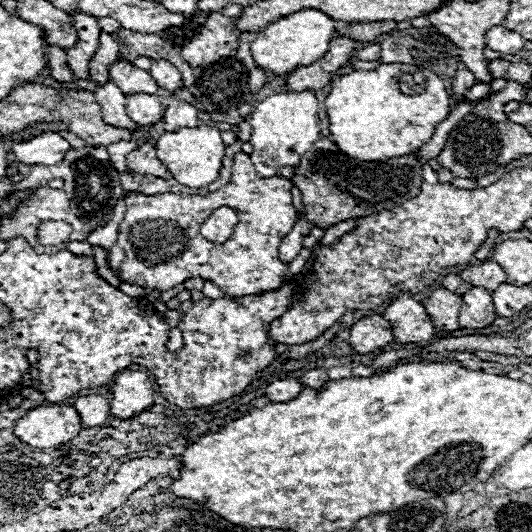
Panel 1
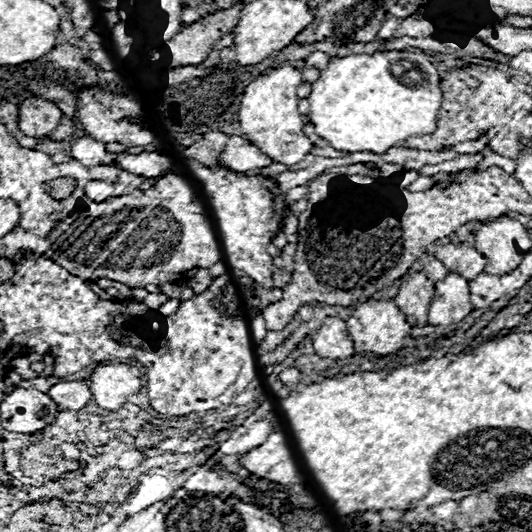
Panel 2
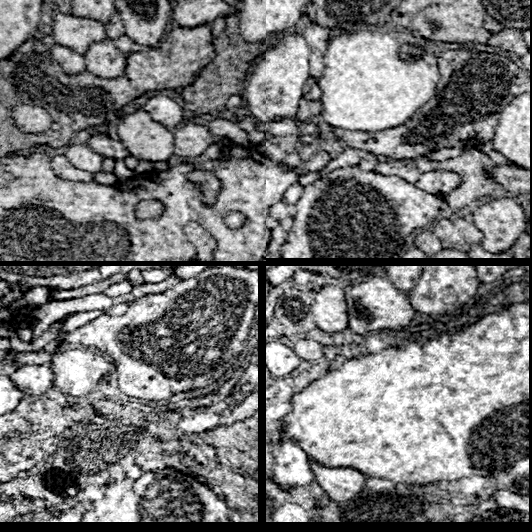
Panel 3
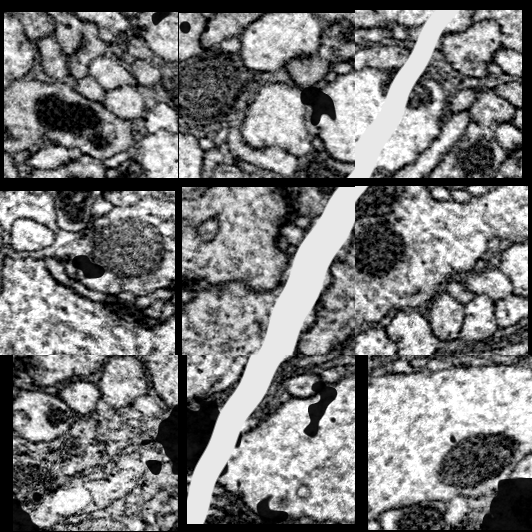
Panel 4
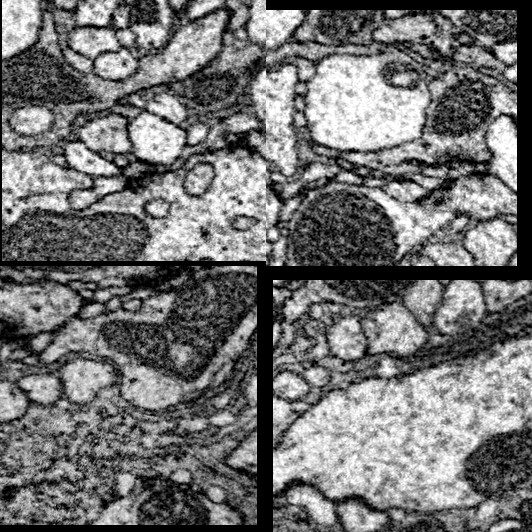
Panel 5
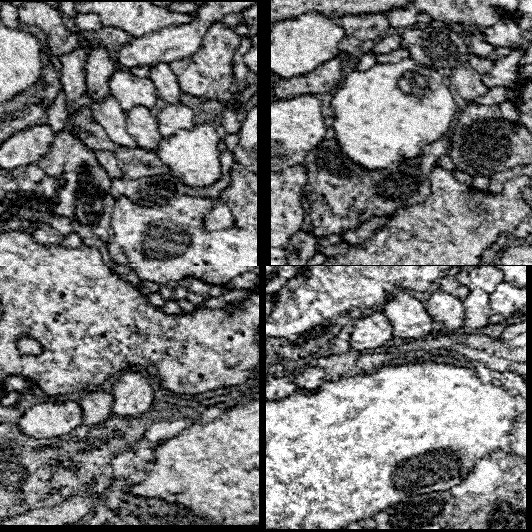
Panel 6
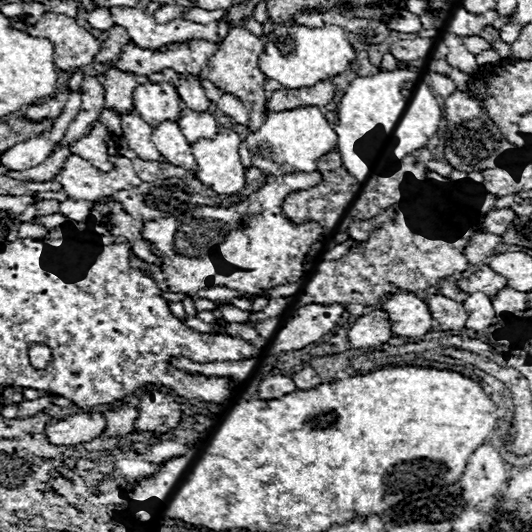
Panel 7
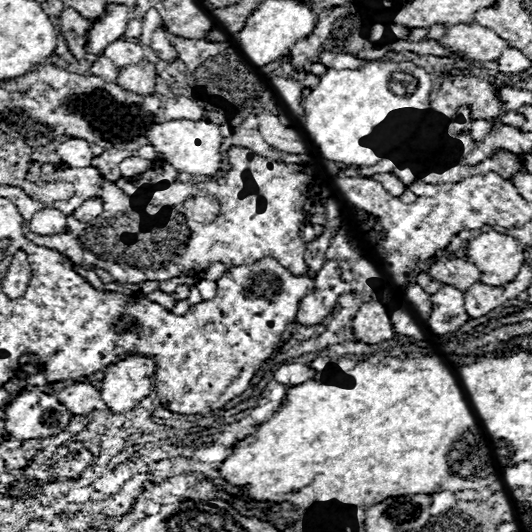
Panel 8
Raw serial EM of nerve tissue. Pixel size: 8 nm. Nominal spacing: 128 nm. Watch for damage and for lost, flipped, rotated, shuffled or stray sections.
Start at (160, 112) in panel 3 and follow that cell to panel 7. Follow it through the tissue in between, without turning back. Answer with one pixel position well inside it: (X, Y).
(195, 126)

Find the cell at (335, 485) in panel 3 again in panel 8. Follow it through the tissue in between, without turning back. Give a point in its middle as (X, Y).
(395, 515)

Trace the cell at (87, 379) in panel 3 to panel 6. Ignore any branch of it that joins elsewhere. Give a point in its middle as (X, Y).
(133, 395)

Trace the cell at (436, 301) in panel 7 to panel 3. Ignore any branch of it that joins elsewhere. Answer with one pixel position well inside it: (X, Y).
(404, 270)

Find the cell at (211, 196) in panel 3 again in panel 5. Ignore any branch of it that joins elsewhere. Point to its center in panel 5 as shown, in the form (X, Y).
(198, 180)

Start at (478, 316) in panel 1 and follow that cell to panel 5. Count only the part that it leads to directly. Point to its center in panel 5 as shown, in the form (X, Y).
(462, 308)

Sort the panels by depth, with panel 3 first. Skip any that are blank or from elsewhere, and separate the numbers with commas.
3, 5, 2, 8, 4, 1, 6, 7

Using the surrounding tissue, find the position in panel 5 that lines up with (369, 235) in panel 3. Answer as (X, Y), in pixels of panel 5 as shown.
(356, 253)

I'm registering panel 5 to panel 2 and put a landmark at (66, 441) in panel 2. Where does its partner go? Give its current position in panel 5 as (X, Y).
(48, 438)

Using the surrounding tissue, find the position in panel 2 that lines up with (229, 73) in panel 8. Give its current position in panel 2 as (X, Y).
(195, 91)

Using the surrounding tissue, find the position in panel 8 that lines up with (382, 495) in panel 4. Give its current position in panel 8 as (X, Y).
(378, 487)

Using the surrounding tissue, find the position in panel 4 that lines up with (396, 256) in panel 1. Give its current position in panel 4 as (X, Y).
(405, 271)

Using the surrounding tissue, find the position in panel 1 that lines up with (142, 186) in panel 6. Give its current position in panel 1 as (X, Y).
(151, 185)

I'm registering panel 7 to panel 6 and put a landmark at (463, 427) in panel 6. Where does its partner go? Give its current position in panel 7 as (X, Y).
(461, 426)

